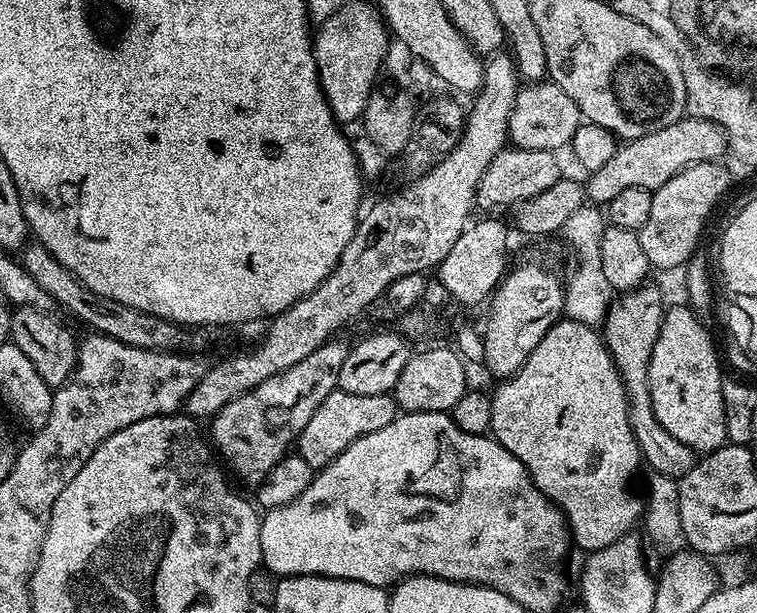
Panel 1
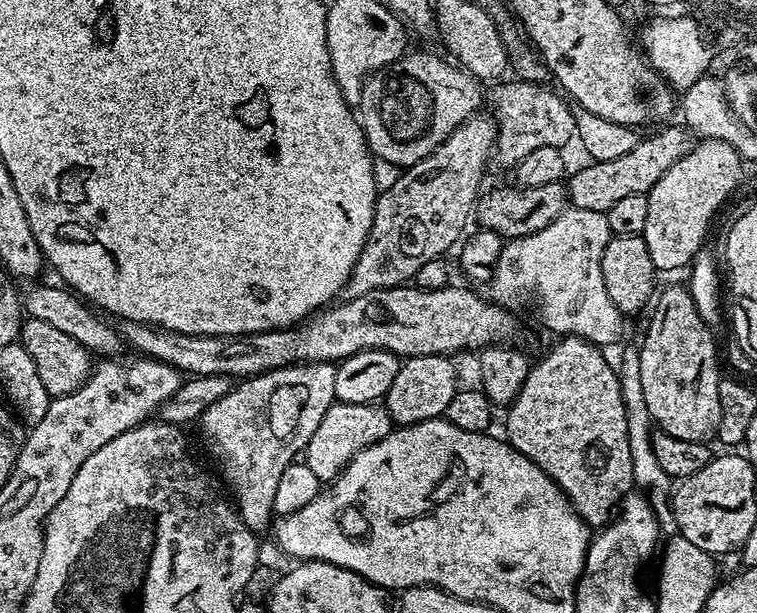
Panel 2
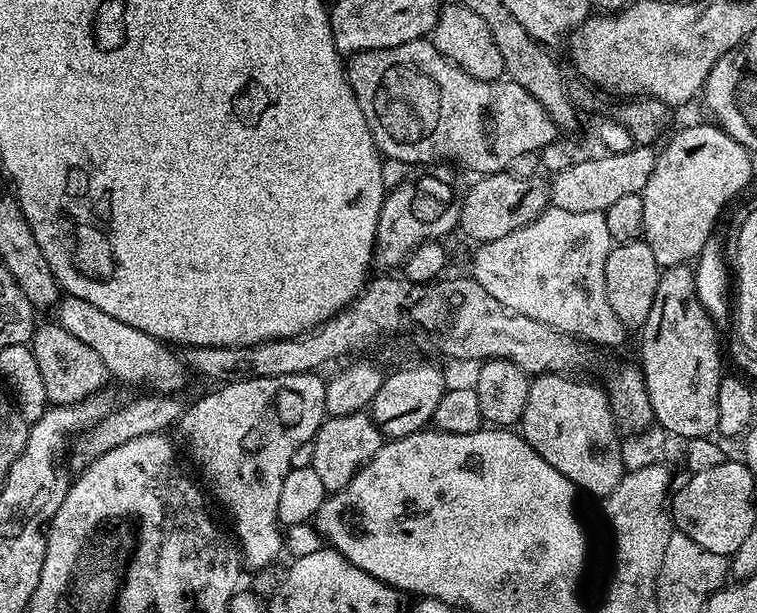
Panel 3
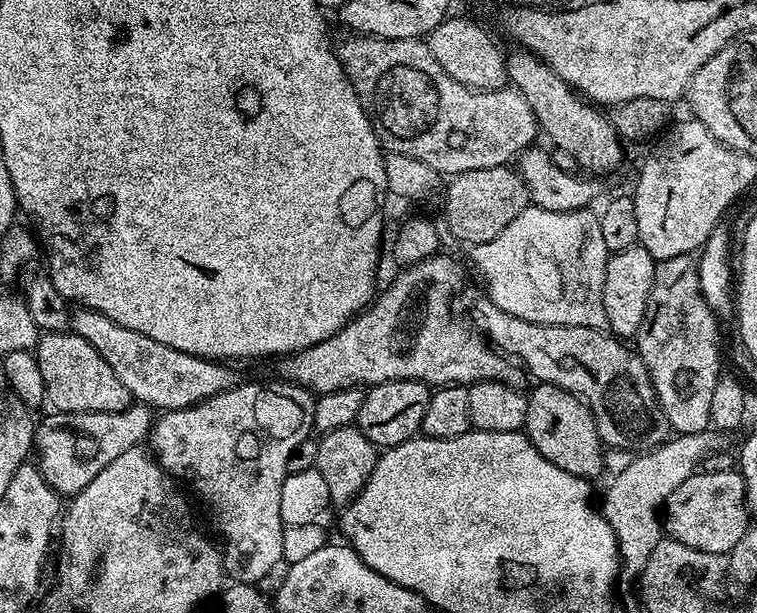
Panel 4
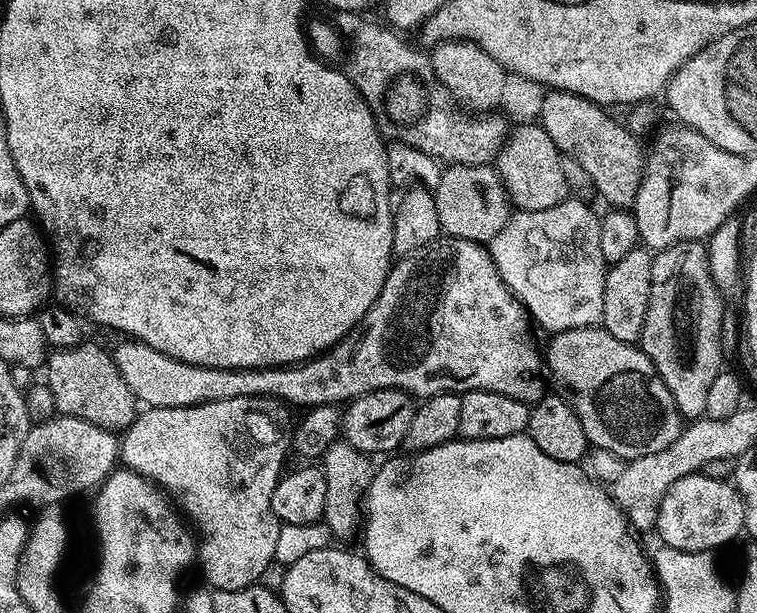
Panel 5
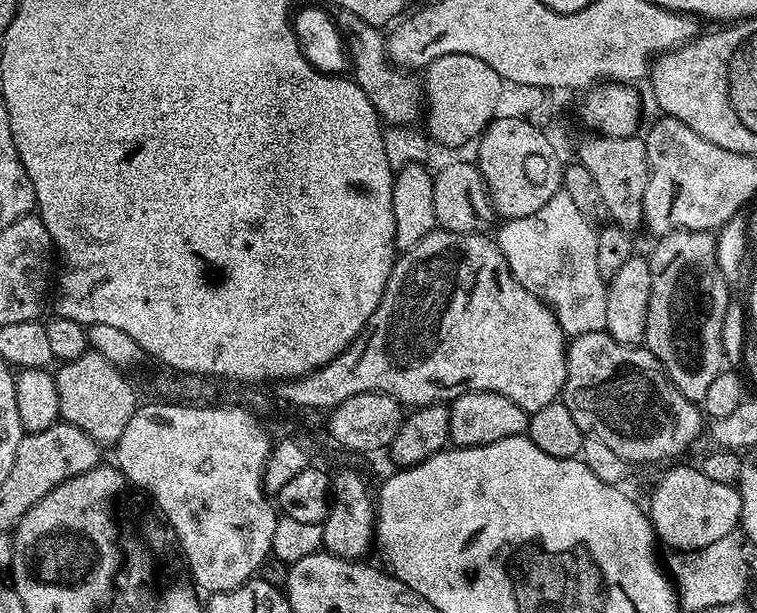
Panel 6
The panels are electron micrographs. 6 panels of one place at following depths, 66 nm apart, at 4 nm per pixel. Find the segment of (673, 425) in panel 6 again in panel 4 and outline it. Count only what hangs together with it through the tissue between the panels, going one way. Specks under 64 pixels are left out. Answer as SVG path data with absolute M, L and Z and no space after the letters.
M482 298L477 302L476 320L480 323L479 331L505 357L519 362L523 371L531 379L533 376L533 381L553 384L584 401L584 405L590 410L598 426L600 439L609 449L621 448L624 451L639 454L649 452L651 448L657 448L669 439L668 419L656 397L648 367L642 362L639 351L631 347L628 349L624 345L627 343L617 338L611 331L590 326L538 325L534 322L523 321L514 314L503 312L488 298Z

